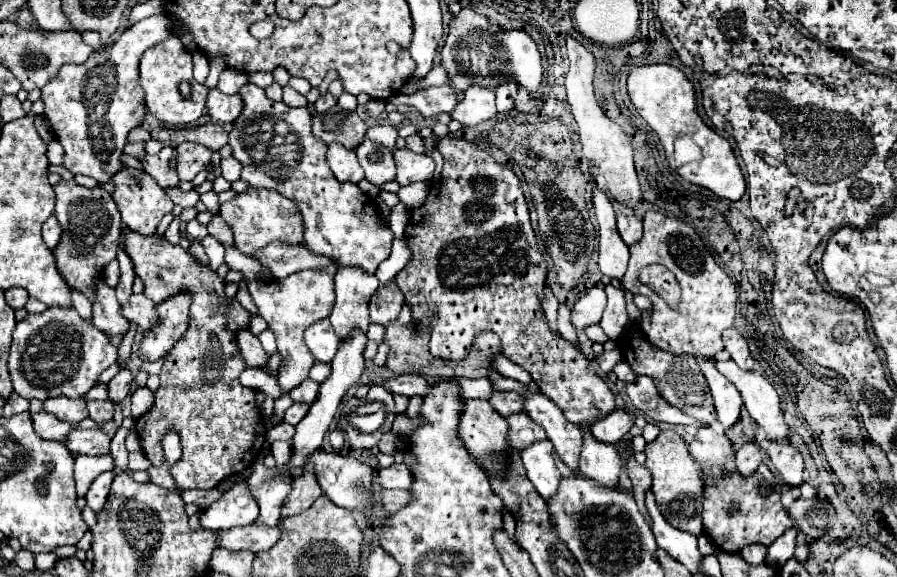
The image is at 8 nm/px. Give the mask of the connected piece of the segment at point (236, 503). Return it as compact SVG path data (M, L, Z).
M242 482L236 484L232 490L228 490L210 508L200 512L200 526L208 530L248 526L256 520L256 516L258 516L256 500L252 500L252 494Z

